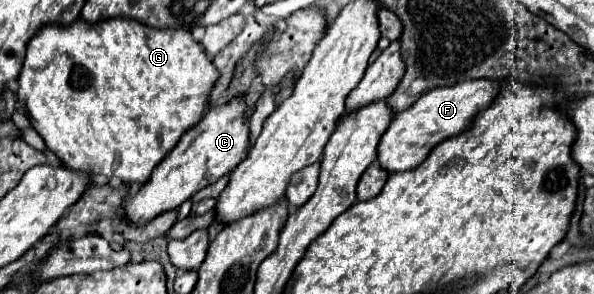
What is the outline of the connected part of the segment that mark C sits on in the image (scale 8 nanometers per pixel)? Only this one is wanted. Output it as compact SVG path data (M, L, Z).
M246 95L232 97L226 105L212 107L202 117L202 121L192 127L172 149L172 153L156 167L148 185L142 185L136 195L124 199L124 213L132 223L144 225L152 217L178 209L186 199L190 199L196 191L216 183L220 177L228 175L242 163L250 149L250 115L246 115Z

